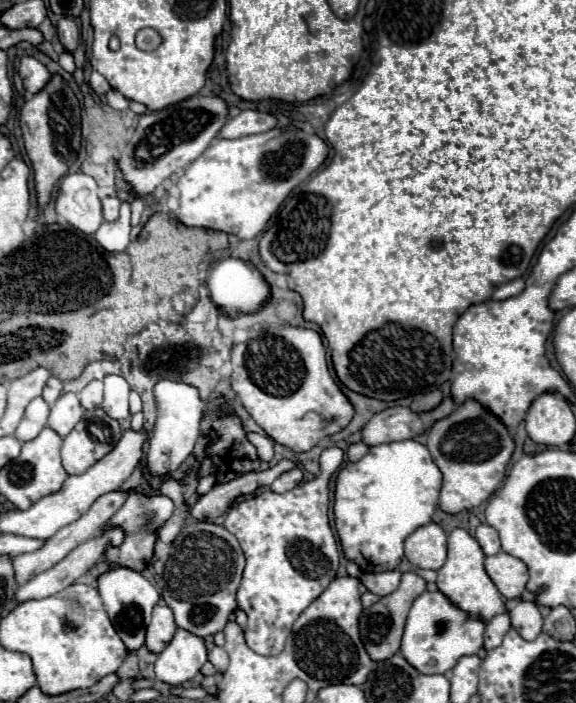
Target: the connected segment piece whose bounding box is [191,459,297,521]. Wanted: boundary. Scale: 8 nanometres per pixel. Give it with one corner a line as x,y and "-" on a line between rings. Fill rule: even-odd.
283,459
265,471
251,471
227,483
219,483
191,507
191,517
197,521
211,521
223,515
239,497
269,487
283,471
289,471
293,467
297,467
293,461

